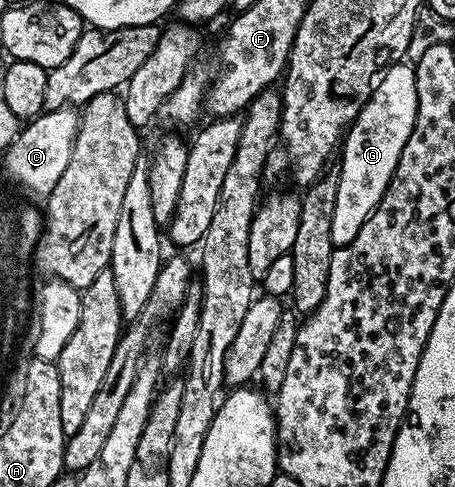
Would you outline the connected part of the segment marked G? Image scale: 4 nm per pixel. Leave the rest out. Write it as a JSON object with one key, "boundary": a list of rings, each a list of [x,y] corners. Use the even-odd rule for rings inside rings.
{"boundary":[[[409,61],[392,63],[390,67],[386,67],[376,80],[371,97],[363,105],[356,121],[350,125],[349,130],[343,136],[343,142],[339,148],[341,168],[336,172],[339,177],[339,193],[335,193],[335,214],[331,216],[331,241],[334,248],[355,241],[359,229],[363,229],[363,225],[371,217],[371,213],[380,205],[381,199],[385,196],[385,191],[393,179],[393,174],[397,172],[403,145],[407,145],[407,137],[411,137],[411,129],[415,125],[417,116],[416,72],[416,66]]]}

